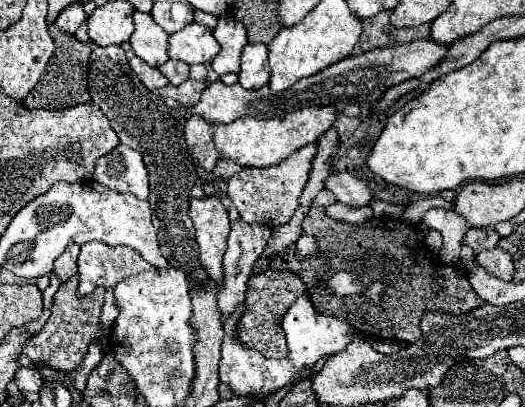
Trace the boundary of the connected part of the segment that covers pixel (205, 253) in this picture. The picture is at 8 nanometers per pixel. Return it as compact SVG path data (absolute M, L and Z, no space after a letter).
M192 198L188 216L196 228L196 244L200 264L208 270L208 278L220 286L222 256L230 234L230 220L220 198Z

